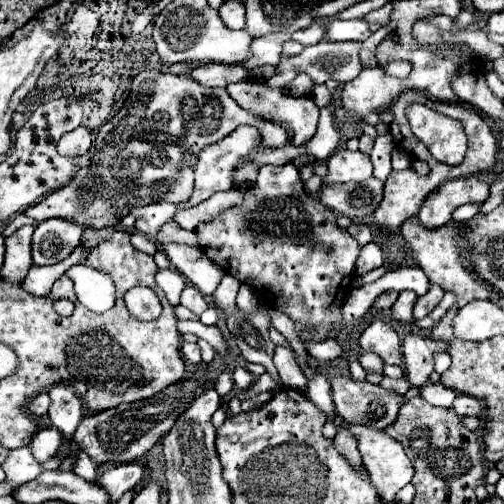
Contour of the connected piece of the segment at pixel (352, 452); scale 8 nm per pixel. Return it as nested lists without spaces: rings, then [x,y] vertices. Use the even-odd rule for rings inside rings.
[[[339,424],[337,428],[337,436],[335,436],[335,446],[337,450],[341,450],[341,454],[345,454],[345,458],[349,458],[349,462],[353,466],[363,466],[361,464],[361,456],[359,456],[359,450],[357,450],[357,438],[353,436],[353,432],[349,430],[347,424]]]

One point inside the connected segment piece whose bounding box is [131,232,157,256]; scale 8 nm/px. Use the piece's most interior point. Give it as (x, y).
(142, 243)

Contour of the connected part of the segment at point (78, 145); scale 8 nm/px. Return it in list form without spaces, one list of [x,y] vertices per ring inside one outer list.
[[[79,126],[61,136],[57,150],[59,154],[65,154],[65,156],[81,156],[91,148],[91,144],[93,144],[93,130]]]

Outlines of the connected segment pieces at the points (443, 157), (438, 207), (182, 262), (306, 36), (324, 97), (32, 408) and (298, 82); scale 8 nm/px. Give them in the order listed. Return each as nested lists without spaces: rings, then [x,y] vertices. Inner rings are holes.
[[[421,104],[409,106],[407,118],[413,134],[429,148],[437,161],[445,164],[463,161],[468,141],[459,122]]]
[[[469,176],[467,178],[456,178],[447,180],[443,184],[439,184],[439,188],[435,188],[431,194],[427,194],[427,198],[423,200],[417,216],[421,220],[423,226],[427,228],[439,228],[447,222],[451,222],[451,212],[463,204],[469,203],[483,203],[489,196],[490,185],[483,180],[469,180],[469,178],[476,176]]]
[[[161,244],[161,250],[165,252],[173,268],[207,296],[213,294],[225,274],[213,260],[207,258],[201,248],[191,248],[185,244]]]
[[[311,24],[306,29],[298,30],[290,35],[291,38],[300,44],[302,44],[304,47],[309,45],[315,45],[321,40],[323,40],[325,33],[325,26],[322,24]]]
[[[317,86],[317,88],[313,88],[311,96],[313,96],[313,100],[315,100],[315,104],[317,104],[319,108],[327,106],[329,100],[331,100],[331,92],[327,90],[327,86]]]
[[[37,394],[29,404],[29,412],[35,414],[35,416],[43,416],[43,414],[47,414],[49,404],[51,404],[49,394]]]
[[[297,74],[297,78],[289,84],[289,94],[309,94],[313,88],[313,80],[307,74]]]

